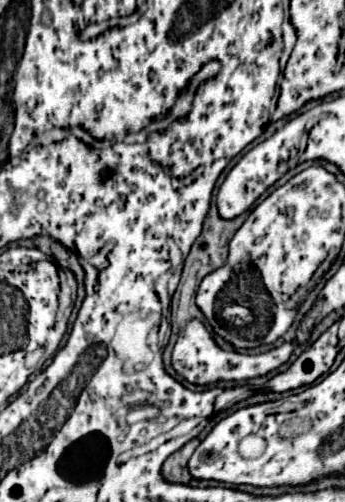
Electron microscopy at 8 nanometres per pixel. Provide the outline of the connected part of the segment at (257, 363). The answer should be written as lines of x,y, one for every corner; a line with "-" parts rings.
193,319
187,323
187,327
179,333
179,339
173,349
173,369
181,373
187,381
197,383
197,385
209,385
217,381
245,381
251,377
261,377
277,367
281,367
293,351
291,343
283,343
281,347
269,349
265,353
249,355
249,353
239,353
239,351
225,351
221,349
213,335
205,329
205,325
199,319

